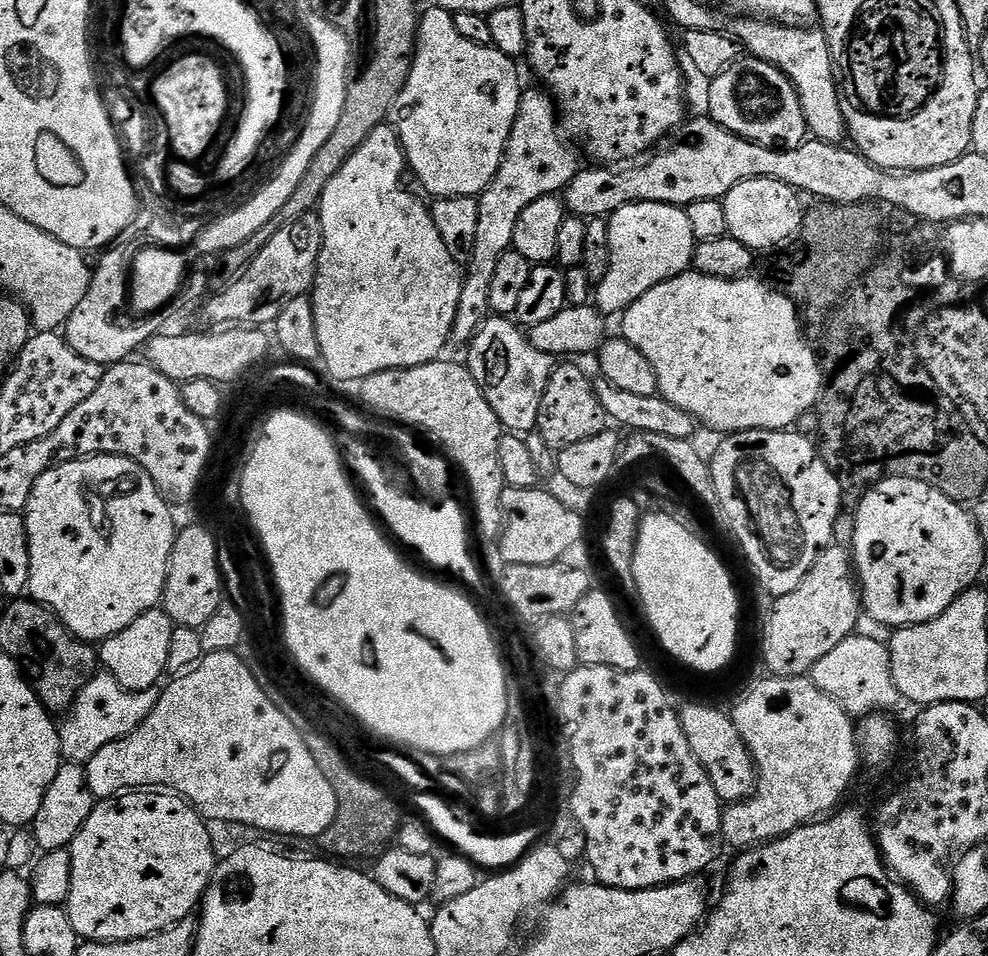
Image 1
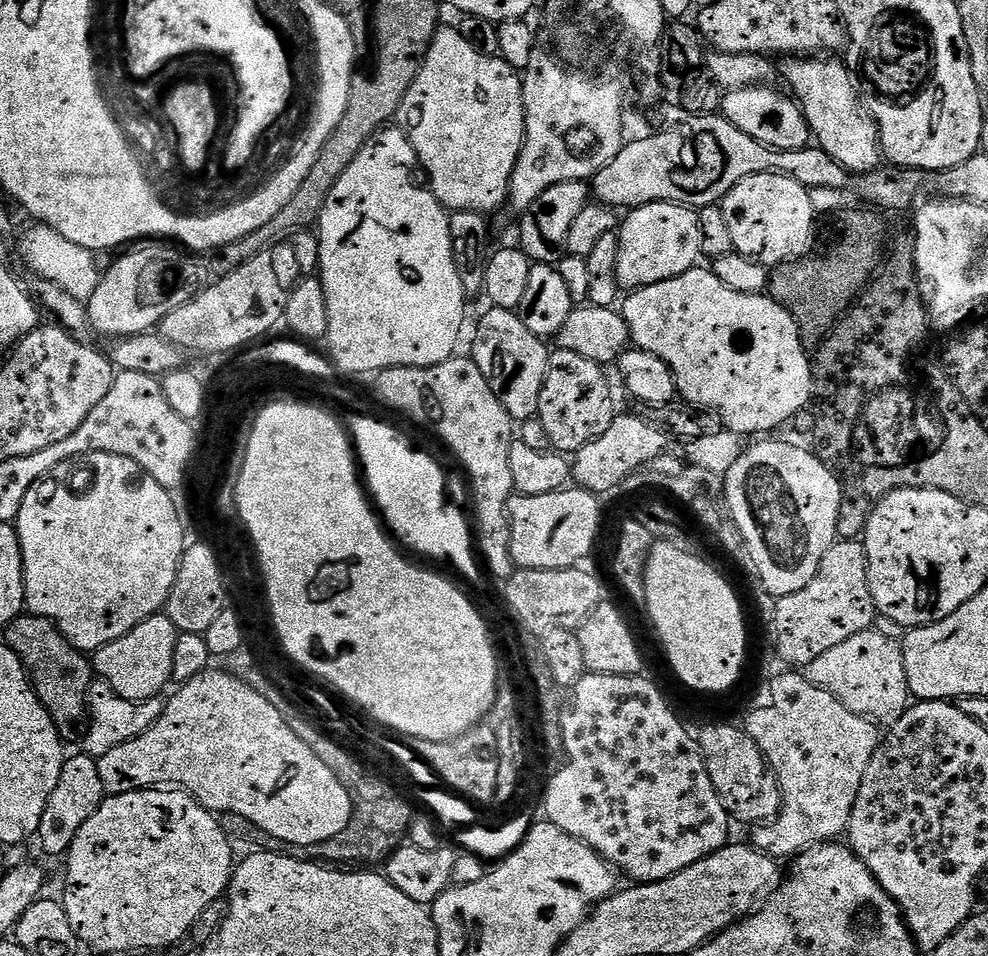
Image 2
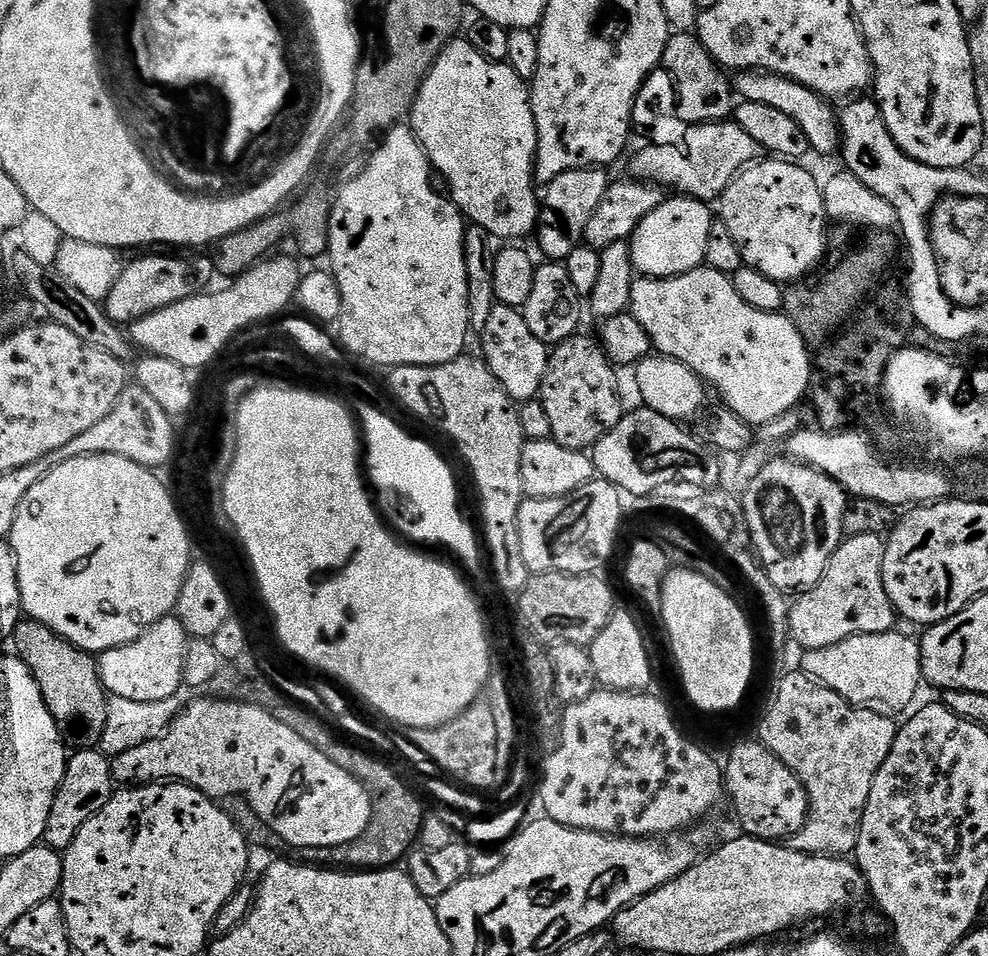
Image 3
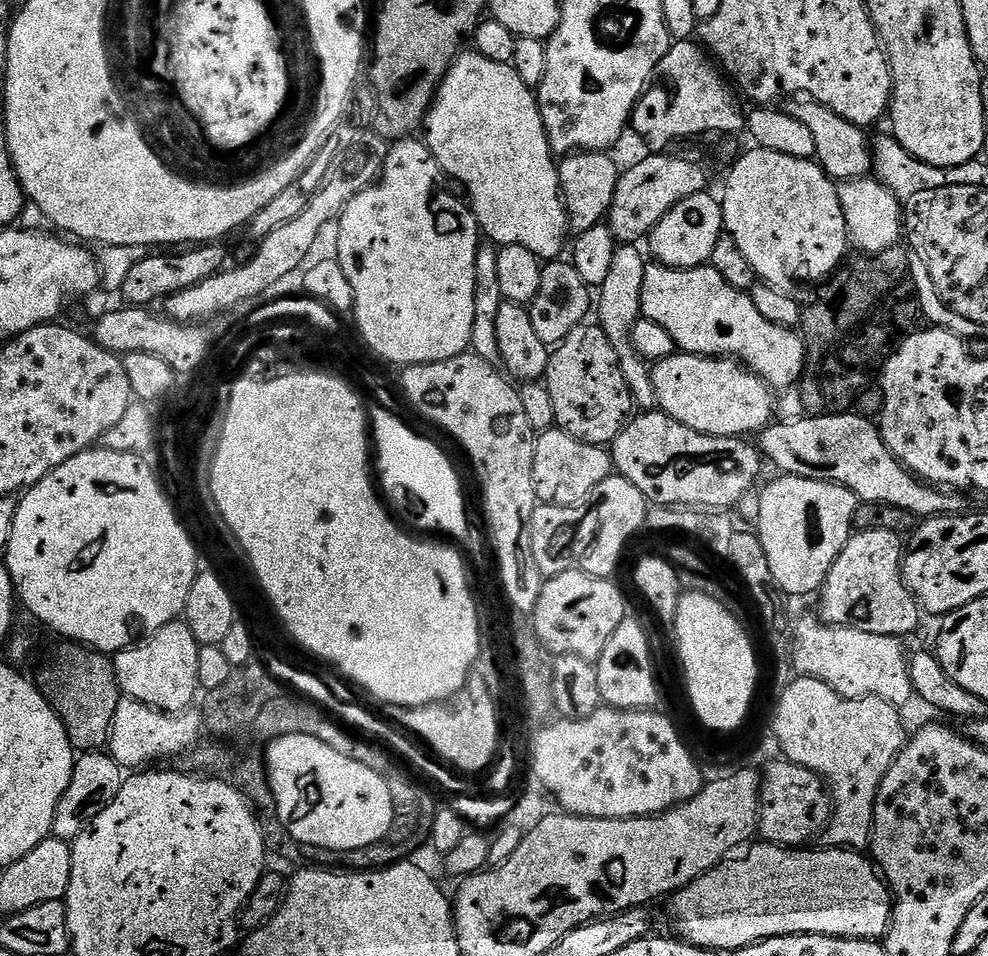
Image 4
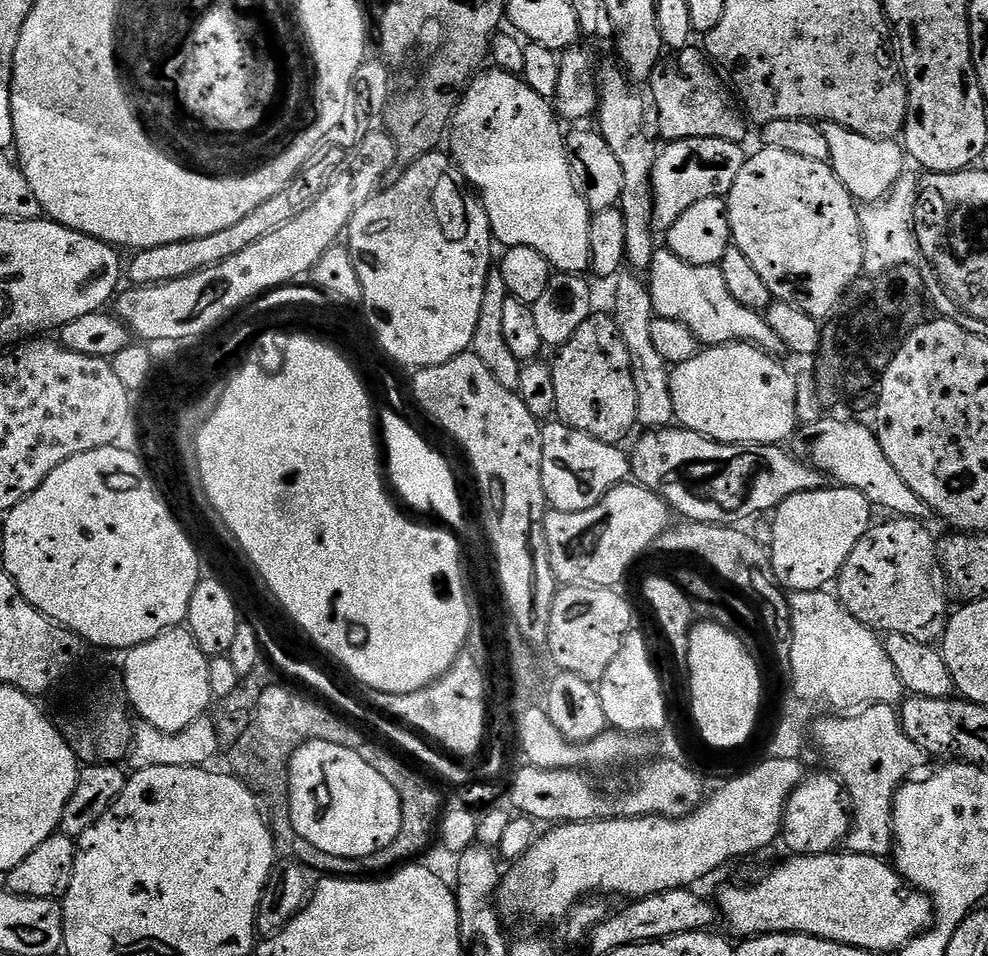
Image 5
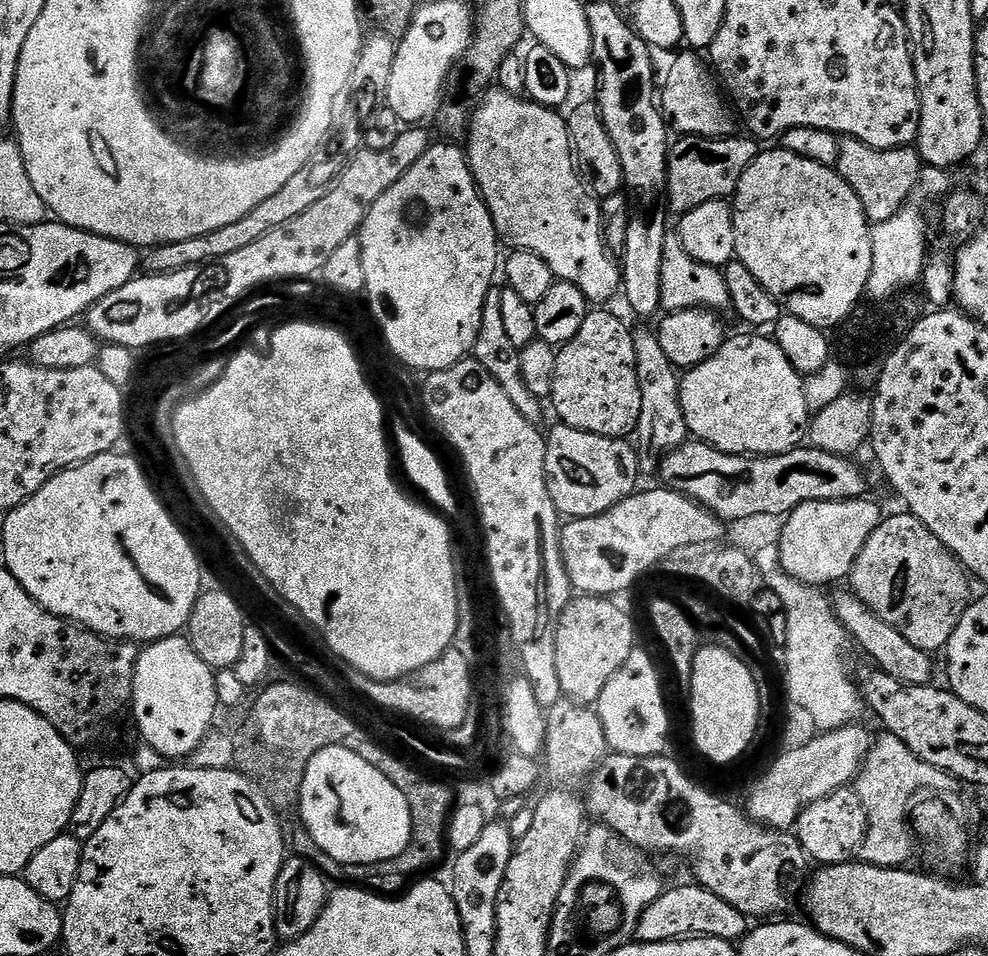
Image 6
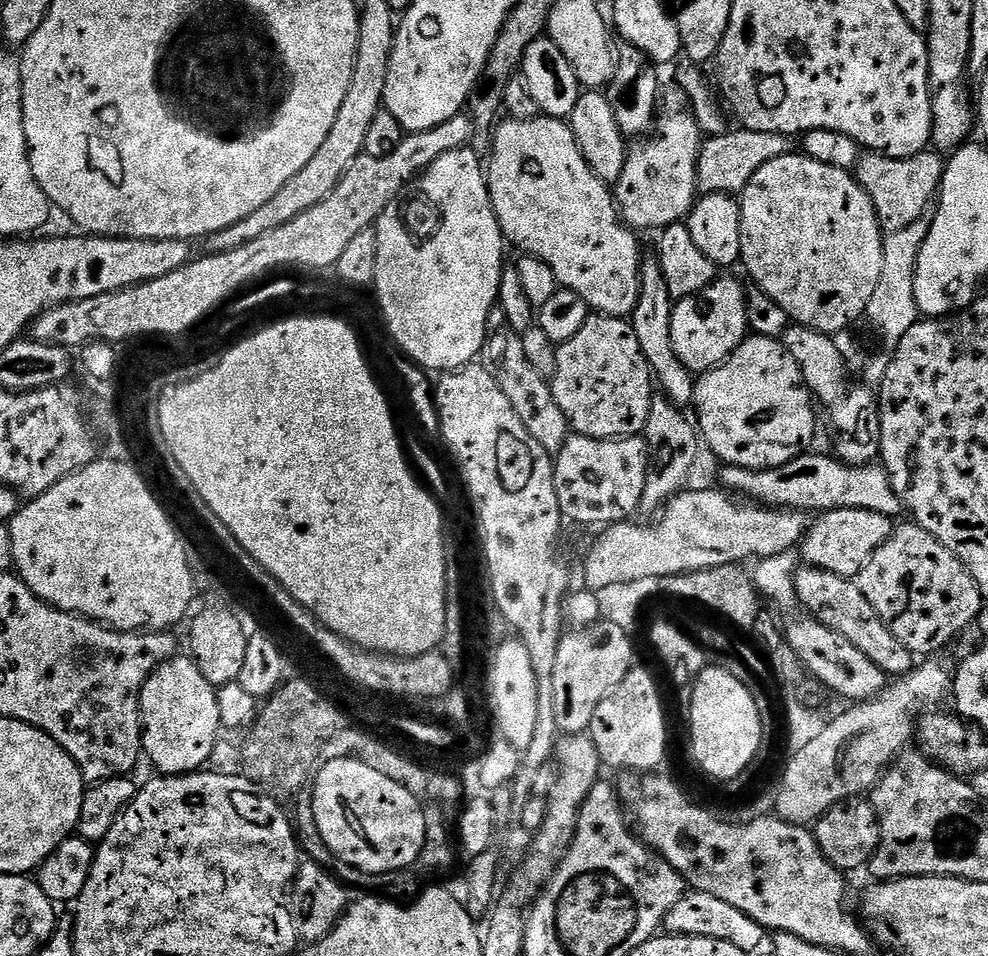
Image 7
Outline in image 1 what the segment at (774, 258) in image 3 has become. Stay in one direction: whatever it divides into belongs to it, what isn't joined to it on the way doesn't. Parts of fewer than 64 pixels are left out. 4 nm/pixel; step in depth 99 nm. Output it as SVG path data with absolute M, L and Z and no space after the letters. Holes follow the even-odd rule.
M770 178L738 182L738 186L734 186L726 193L723 202L728 235L742 242L742 246L753 250L776 247L779 249L787 245L799 233L800 223L804 220L805 211L798 206L796 189L786 186L786 182Z

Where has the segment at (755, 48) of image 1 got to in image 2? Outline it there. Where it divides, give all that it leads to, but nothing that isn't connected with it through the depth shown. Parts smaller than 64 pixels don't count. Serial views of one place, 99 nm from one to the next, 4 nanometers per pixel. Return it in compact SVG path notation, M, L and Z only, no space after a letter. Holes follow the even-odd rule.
M836 58L781 59L778 64L779 79L788 83L787 91L800 105L811 139L818 147L847 168L849 173L871 172L882 164L880 133L858 99L858 88L849 69L841 61L840 65L832 59Z

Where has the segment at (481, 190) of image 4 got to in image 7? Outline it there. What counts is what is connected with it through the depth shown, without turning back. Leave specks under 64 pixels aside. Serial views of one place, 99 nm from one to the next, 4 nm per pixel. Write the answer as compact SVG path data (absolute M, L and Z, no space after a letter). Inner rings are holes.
M543 114L535 116L533 120L501 119L494 129L490 159L486 164L486 175L488 177L490 202L494 206L494 214L498 218L498 226L502 230L505 241L511 247L513 244L514 247L521 248L519 250L521 253L544 260L546 266L550 266L550 270L554 270L557 285L560 288L571 288L574 294L578 294L588 303L589 309L606 316L631 317L634 306L640 297L642 255L640 256L640 244L636 241L637 233L620 219L620 209L616 206L613 189L600 180L598 174L594 174L594 170L590 170L586 158L580 153L580 147L574 138L571 127L563 119Z

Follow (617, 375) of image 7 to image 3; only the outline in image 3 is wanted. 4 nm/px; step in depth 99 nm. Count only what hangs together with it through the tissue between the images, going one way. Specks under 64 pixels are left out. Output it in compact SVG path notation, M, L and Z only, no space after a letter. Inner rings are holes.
M577 334L551 349L538 397L550 418L551 439L567 448L588 450L618 426L626 408L620 405L615 371L599 339Z

